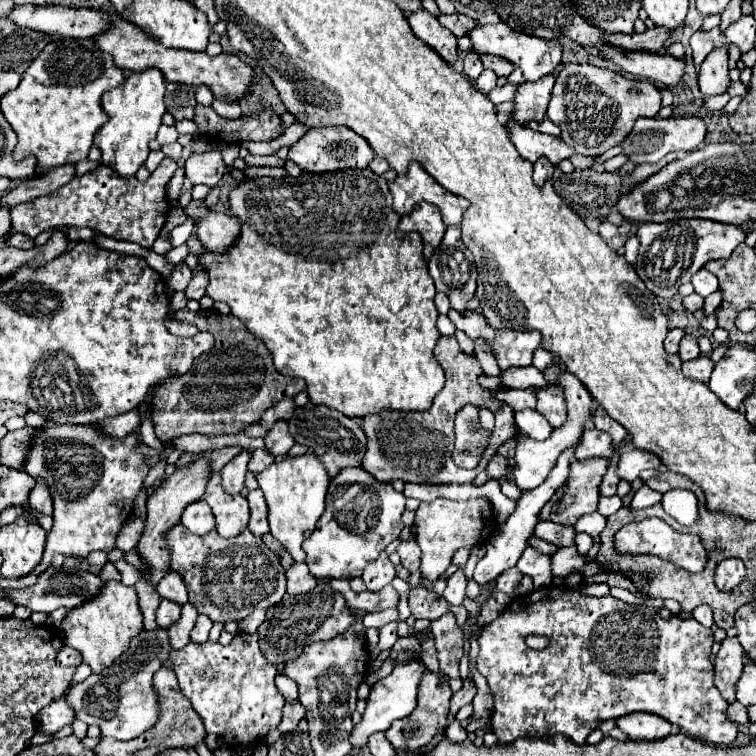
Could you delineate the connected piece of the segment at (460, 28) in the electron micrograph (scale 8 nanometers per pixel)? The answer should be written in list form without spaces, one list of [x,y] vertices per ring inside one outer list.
[[[454,12],[454,14],[440,14],[438,22],[442,26],[446,26],[450,32],[454,32],[454,36],[458,36],[458,38],[466,36],[468,30],[472,30],[474,24],[476,24],[472,18],[464,16],[464,14],[458,14],[458,12]]]

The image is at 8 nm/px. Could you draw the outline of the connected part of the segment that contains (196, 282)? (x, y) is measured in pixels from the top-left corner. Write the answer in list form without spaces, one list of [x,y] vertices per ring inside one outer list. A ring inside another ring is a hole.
[[[200,270],[196,276],[192,276],[192,280],[186,288],[186,298],[188,300],[200,300],[206,294],[206,286],[208,286],[208,276],[204,270]]]

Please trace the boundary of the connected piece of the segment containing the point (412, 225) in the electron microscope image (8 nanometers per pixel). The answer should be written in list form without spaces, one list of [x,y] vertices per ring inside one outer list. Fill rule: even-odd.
[[[418,204],[418,208],[414,208],[414,212],[410,212],[408,216],[402,216],[398,228],[400,228],[400,232],[416,230],[422,234],[426,260],[434,254],[434,250],[438,248],[438,244],[444,236],[444,230],[446,230],[440,210],[434,204]]]

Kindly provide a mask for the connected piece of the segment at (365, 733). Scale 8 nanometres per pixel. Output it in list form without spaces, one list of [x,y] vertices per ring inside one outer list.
[[[412,658],[412,660],[404,662],[404,664],[396,664],[390,676],[386,676],[386,678],[376,682],[376,686],[372,688],[372,692],[368,696],[368,706],[366,706],[366,712],[362,714],[362,722],[356,724],[352,734],[350,734],[352,746],[366,746],[370,734],[380,732],[380,730],[384,732],[384,730],[390,728],[392,720],[410,716],[410,712],[416,708],[418,686],[420,686],[420,680],[426,674],[426,670],[428,668],[426,668],[426,664],[420,658]]]

